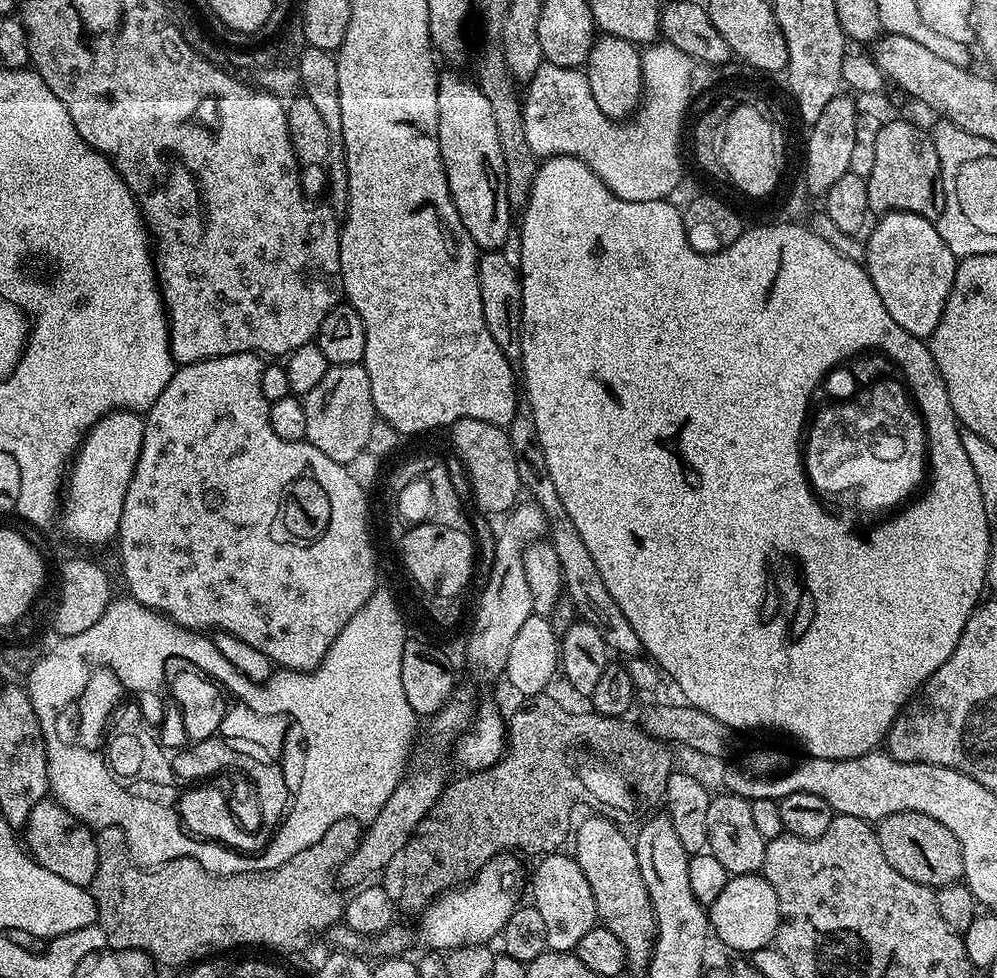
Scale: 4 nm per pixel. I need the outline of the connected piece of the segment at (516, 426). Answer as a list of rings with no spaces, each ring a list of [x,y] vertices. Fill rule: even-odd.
[[[522,406],[517,409],[515,418],[508,425],[507,433],[518,462],[521,487],[527,492],[527,495],[529,492],[531,495],[529,497],[533,503],[539,505],[549,522],[550,543],[559,558],[559,565],[563,568],[565,595],[575,604],[577,615],[585,623],[592,624],[599,630],[609,651],[624,654],[626,658],[639,657],[643,653],[641,639],[638,638],[638,634],[635,634],[634,628],[619,609],[618,602],[611,597],[610,590],[607,589],[602,574],[599,573],[598,566],[595,565],[594,558],[591,557],[590,550],[586,547],[586,542],[579,537],[578,530],[575,529],[574,522],[571,521],[558,495],[558,490],[551,481],[545,455],[542,454],[540,445],[536,443],[537,427],[530,408]]]

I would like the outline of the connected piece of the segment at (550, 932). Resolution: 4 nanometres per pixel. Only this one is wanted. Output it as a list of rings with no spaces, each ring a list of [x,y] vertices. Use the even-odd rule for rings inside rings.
[[[557,850],[549,853],[548,855],[541,855],[538,862],[540,865],[532,872],[532,898],[530,898],[531,903],[535,905],[539,914],[542,914],[543,923],[546,926],[546,930],[542,934],[542,940],[545,940],[547,947],[554,952],[572,952],[577,944],[578,938],[582,938],[586,934],[586,930],[597,927],[598,917],[596,914],[596,907],[594,906],[594,894],[590,894],[590,882],[586,882],[586,874],[582,874],[582,866],[578,866],[575,855],[568,854],[568,856],[563,856],[564,852]]]

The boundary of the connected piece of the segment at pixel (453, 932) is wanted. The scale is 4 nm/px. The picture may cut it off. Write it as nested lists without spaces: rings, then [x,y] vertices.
[[[503,854],[482,866],[467,883],[443,891],[419,913],[420,940],[428,950],[451,950],[467,944],[487,945],[504,932],[507,919],[518,907],[516,875],[520,864],[512,854]]]

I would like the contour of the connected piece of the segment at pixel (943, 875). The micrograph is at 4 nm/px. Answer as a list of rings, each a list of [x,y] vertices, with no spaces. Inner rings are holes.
[[[900,811],[888,815],[877,825],[877,836],[886,862],[904,878],[931,888],[957,883],[964,875],[962,848],[942,822],[918,811]]]

